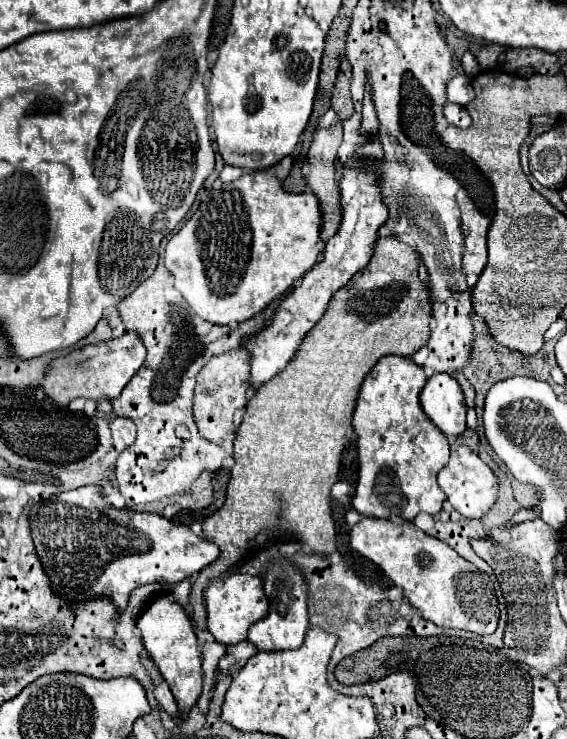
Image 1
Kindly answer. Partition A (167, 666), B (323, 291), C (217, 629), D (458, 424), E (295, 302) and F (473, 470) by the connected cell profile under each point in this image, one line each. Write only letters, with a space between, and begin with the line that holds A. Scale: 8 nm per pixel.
A
B E
C
D
F

